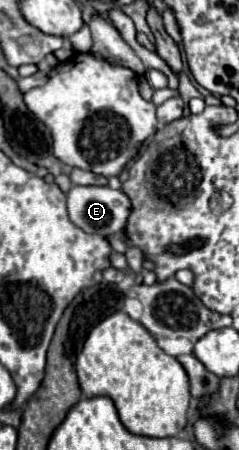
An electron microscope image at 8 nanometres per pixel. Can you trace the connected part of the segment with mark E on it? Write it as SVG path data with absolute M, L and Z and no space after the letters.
M73 186L67 194L67 212L83 232L105 238L123 230L131 204L121 190L109 186Z

